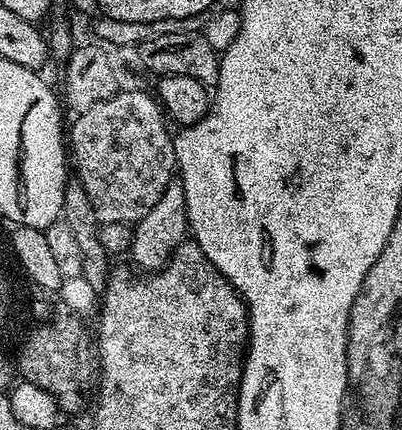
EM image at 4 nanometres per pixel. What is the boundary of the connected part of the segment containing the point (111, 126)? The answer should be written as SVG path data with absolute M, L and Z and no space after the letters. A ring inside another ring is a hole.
M119 91L112 97L108 97L108 101L99 101L97 105L92 105L92 109L87 111L79 111L73 116L74 124L68 127L68 155L72 160L72 171L76 176L76 180L83 187L84 193L87 194L88 200L92 203L95 215L99 224L103 223L129 223L131 225L139 223L148 213L148 209L152 209L152 205L156 205L156 201L160 201L160 197L164 194L164 189L168 189L168 185L175 178L176 164L174 162L174 141L172 138L171 128L168 126L167 116L164 114L157 98L153 94L150 95L146 91Z

